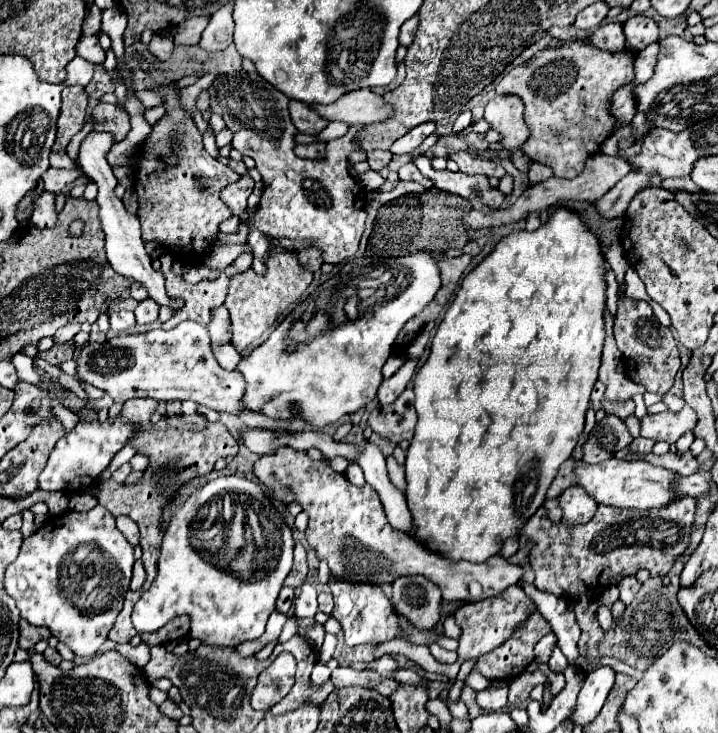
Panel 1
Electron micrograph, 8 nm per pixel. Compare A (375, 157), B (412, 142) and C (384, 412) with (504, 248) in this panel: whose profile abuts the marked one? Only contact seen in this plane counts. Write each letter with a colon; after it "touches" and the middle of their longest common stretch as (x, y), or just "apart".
A: apart
B: apart
C: touches (416, 413)

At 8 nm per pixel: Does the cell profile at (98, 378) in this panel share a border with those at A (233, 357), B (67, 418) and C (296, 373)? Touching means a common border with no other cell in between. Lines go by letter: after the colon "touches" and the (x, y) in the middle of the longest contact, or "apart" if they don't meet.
A: touches (219, 363)
B: apart
C: touches (244, 388)

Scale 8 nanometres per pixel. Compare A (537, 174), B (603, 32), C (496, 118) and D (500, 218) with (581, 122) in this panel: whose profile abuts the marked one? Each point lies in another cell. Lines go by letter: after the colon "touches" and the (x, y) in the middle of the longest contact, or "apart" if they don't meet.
A: touches (544, 164)
B: touches (605, 49)
C: touches (522, 114)
D: touches (580, 172)

